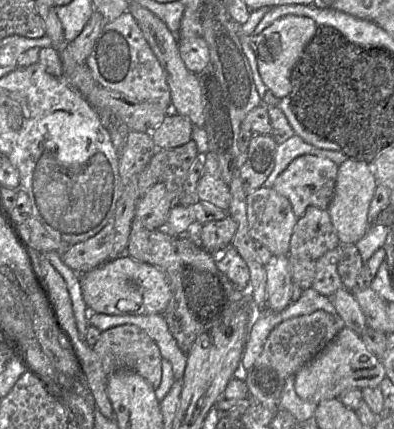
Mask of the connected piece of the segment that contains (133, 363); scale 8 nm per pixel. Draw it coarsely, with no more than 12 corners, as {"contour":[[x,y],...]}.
{"contour":[[135,325],[100,333],[92,347],[107,377],[125,370],[153,389],[161,354]]}

